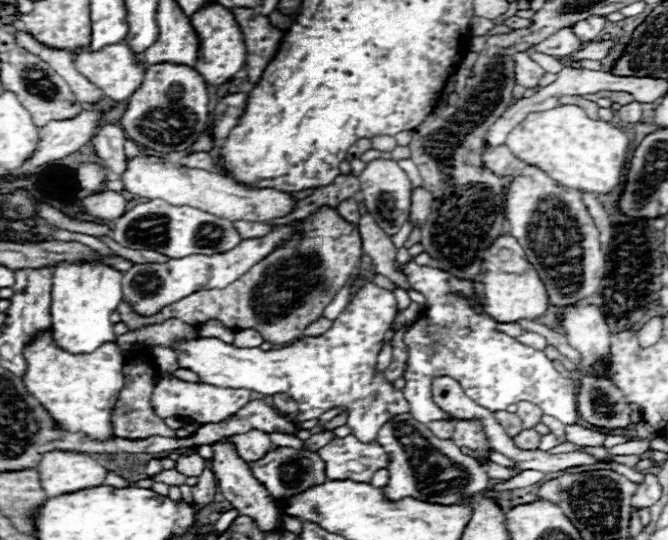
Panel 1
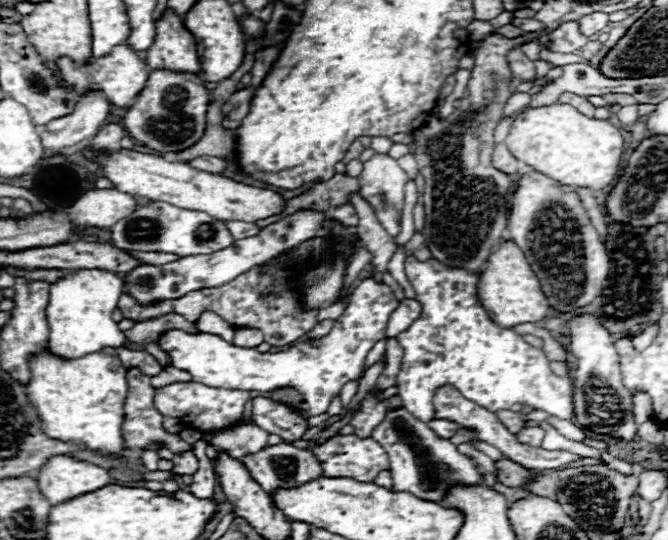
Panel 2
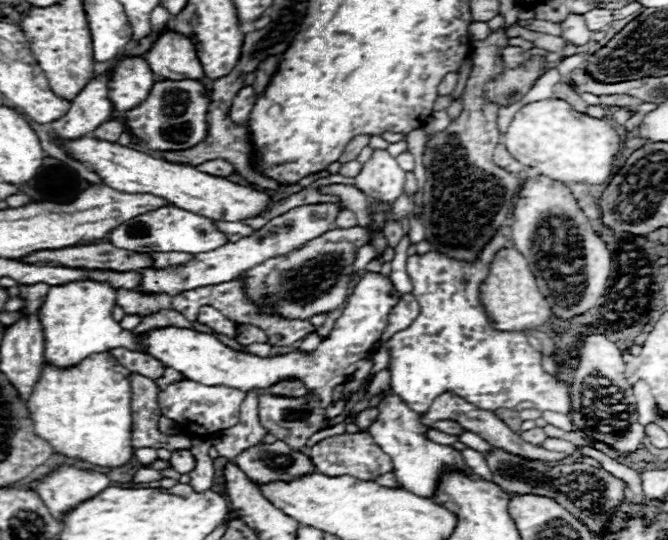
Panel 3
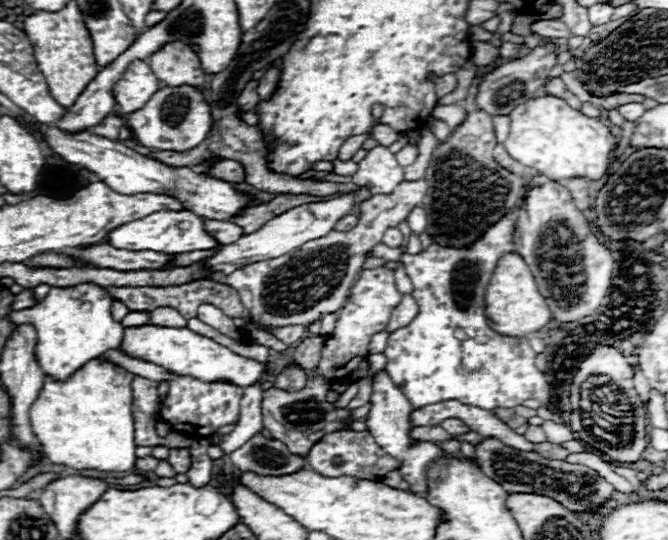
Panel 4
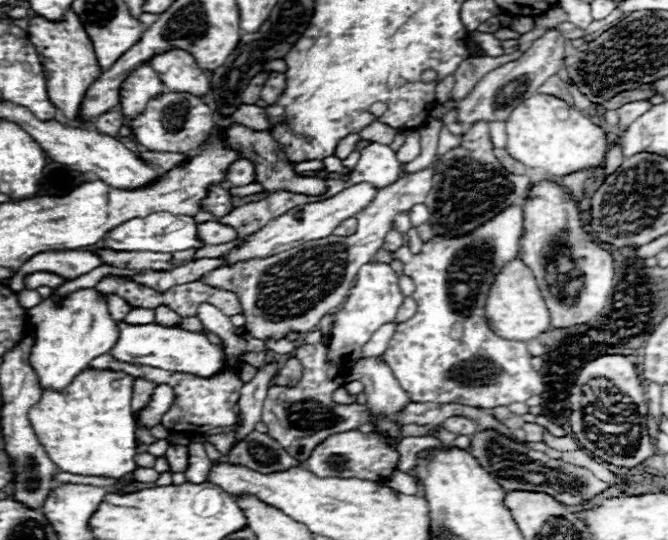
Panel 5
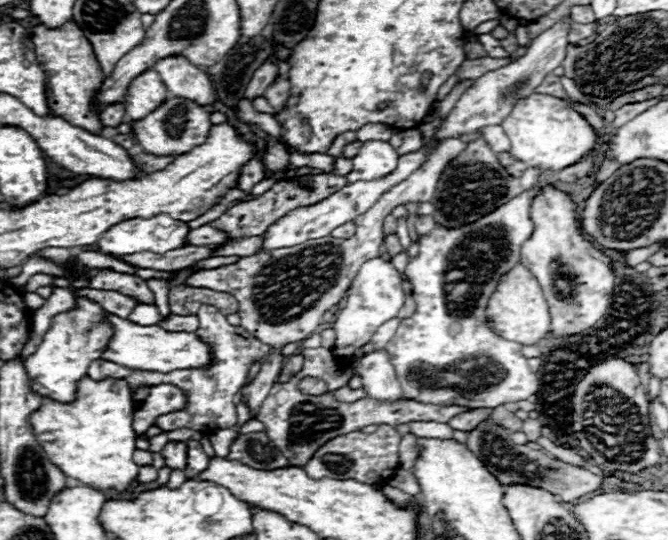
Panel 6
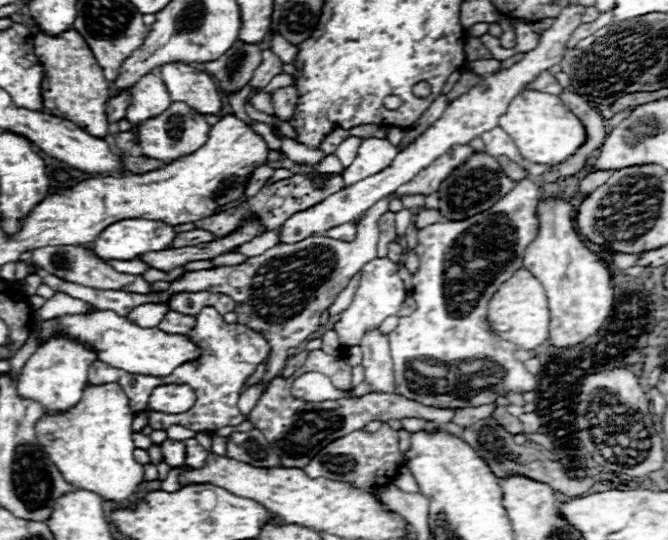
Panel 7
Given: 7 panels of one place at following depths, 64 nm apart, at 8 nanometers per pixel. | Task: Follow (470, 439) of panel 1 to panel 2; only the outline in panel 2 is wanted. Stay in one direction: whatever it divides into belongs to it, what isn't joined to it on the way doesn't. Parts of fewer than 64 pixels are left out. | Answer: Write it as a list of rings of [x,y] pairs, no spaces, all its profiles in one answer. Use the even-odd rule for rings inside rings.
[[[460,426],[460,428],[458,428],[458,432],[450,438],[450,442],[458,446],[458,444],[464,444],[464,442],[472,442],[472,440],[476,440],[476,438],[478,438],[478,434],[476,434],[474,430]]]

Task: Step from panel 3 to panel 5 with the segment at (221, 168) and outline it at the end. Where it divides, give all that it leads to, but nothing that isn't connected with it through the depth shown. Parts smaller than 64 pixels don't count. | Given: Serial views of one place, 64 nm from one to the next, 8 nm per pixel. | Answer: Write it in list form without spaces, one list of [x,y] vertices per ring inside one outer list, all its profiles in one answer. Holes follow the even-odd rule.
[[[236,160],[230,164],[226,172],[226,182],[230,186],[246,186],[254,182],[254,166],[248,164],[248,160]]]

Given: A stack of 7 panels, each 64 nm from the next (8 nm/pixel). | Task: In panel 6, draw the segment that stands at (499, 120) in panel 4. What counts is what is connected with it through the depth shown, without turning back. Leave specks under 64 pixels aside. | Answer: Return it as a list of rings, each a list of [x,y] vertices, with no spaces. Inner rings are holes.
[[[500,124],[486,126],[484,128],[484,140],[486,140],[486,144],[490,144],[492,152],[496,152],[496,154],[498,152],[508,152],[508,148],[510,148],[510,140],[504,134],[504,130],[502,130]]]

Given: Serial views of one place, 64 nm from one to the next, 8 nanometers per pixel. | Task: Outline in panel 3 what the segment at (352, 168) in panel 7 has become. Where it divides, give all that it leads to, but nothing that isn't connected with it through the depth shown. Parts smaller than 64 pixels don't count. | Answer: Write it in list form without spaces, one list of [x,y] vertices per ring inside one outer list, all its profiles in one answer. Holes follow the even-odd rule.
[[[374,150],[372,158],[362,164],[360,174],[356,176],[356,186],[370,200],[378,202],[394,202],[404,188],[406,172],[396,164],[386,150]]]

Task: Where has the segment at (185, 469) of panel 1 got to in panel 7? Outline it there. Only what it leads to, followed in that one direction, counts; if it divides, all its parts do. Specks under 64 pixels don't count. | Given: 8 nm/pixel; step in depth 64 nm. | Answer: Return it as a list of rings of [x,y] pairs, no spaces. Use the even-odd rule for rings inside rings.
[[[176,440],[162,442],[162,456],[164,456],[164,462],[168,466],[184,468],[186,466],[186,446],[184,446],[184,442],[176,442]]]

